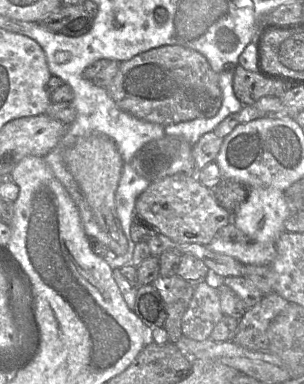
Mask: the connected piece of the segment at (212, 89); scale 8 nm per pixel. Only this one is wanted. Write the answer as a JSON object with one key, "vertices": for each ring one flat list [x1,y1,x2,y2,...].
{"vertices":[[180,45,152,48,121,62,117,75,106,90,121,110,164,127,197,118,211,118,222,105,219,74,200,52]]}

